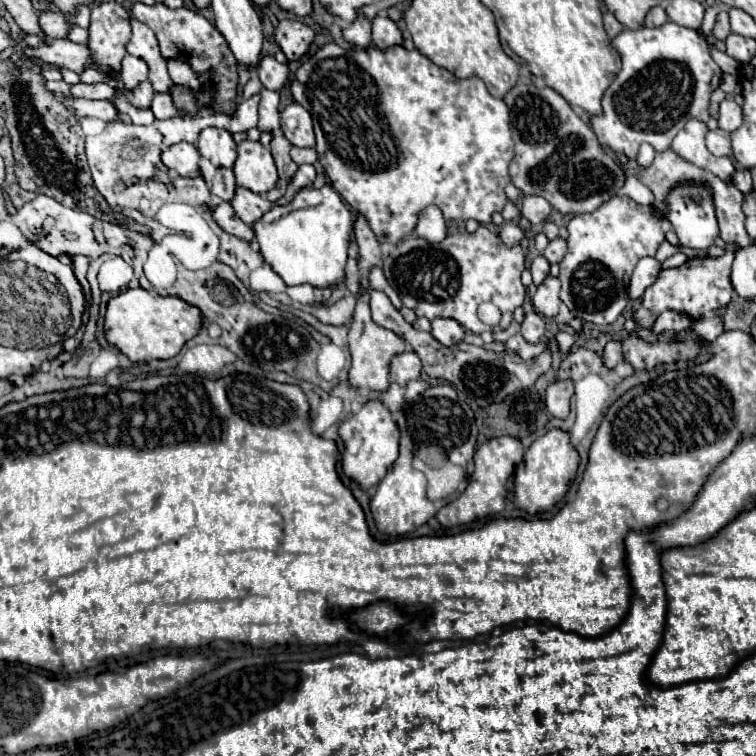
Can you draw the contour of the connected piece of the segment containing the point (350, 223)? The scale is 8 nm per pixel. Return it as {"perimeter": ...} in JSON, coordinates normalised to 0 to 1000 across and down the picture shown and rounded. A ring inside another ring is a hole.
{"perimeter":[[[437,242],[418,250],[413,245],[397,250],[378,271],[362,271],[336,298],[336,308],[344,324],[349,345],[373,366],[378,377],[410,374],[415,380],[431,380],[455,369],[455,353],[460,343],[460,319],[468,300],[468,290],[452,261]],[[399,266],[399,274],[386,271]]]}

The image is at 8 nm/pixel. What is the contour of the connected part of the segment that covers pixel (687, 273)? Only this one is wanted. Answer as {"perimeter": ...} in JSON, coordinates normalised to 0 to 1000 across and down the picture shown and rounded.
{"perimeter":[[[960,332],[955,340],[918,340],[910,343],[907,351],[894,356],[881,356],[870,364],[868,374],[860,377],[849,393],[849,406],[839,414],[839,422],[847,433],[862,433],[868,419],[881,411],[892,409],[915,419],[947,411],[950,406],[958,406],[966,401],[968,390],[968,374],[966,374],[966,351],[968,351],[971,335]]]}

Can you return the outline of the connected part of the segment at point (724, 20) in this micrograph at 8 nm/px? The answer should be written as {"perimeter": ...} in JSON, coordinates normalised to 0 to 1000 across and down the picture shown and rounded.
{"perimeter":[[[955,12],[955,15],[950,17],[947,33],[944,33],[944,38],[942,38],[942,46],[944,46],[947,52],[952,52],[952,54],[958,54],[958,52],[966,46],[966,28],[963,28],[963,15],[960,15],[960,12]]]}

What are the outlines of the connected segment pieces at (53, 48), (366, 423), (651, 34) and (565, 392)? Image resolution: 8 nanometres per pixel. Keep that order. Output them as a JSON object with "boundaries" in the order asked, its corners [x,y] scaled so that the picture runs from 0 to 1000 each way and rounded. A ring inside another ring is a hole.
{"boundaries":[[[[90,52],[53,57],[50,62],[34,60],[29,67],[40,78],[53,78],[53,81],[58,81],[63,86],[79,86],[79,89],[87,89],[87,91],[101,94],[101,97],[106,97],[114,83],[119,83],[122,89],[127,89],[122,83],[122,78],[119,78],[116,62],[95,57]]],[[[500,528],[481,533],[474,546],[450,560],[450,578],[455,581],[455,626],[474,636],[479,647],[495,647],[508,634],[519,612],[526,607],[529,567],[524,567],[524,557],[519,554],[516,541]]],[[[884,28],[865,38],[825,38],[810,60],[823,75],[823,91],[796,128],[796,149],[780,152],[783,173],[796,192],[841,210],[849,189],[860,189],[868,200],[884,197],[913,155],[937,160],[937,131],[955,110],[955,94],[923,41]]],[[[733,504],[722,515],[722,541],[728,549],[749,554],[754,544],[754,525],[759,522],[757,504]]]]}

